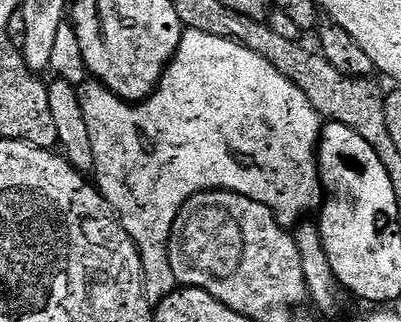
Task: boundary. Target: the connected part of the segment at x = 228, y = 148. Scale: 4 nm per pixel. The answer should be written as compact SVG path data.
M65 22L56 33L50 71L57 78L79 86L80 109L92 141L93 174L98 175L96 186L140 253L144 293L152 305L162 303L176 289L166 252L178 211L196 192L231 191L260 201L278 219L279 225L287 229L303 222L313 207L315 210L320 195L318 141L324 120L312 109L298 86L288 81L276 65L268 65L260 53L252 53L252 49L244 49L244 45L224 37L183 30L180 45L166 66L158 88L141 103L126 103L103 83L81 83L87 79L88 72L74 28Z

